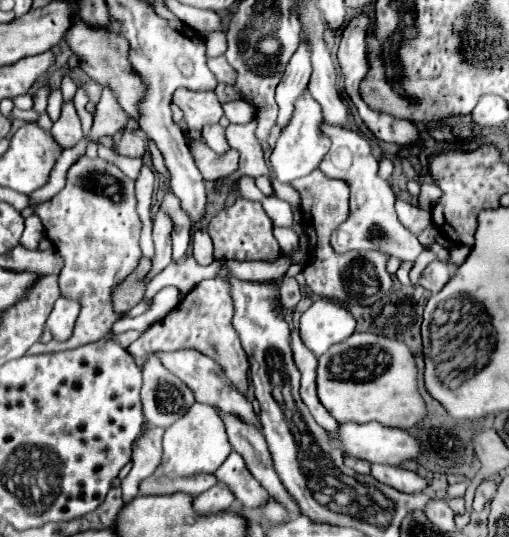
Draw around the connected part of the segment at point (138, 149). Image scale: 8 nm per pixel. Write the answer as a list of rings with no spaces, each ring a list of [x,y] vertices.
[[[126,130],[120,144],[118,144],[118,154],[130,156],[130,158],[142,158],[144,152],[146,152],[146,138],[138,132]]]

